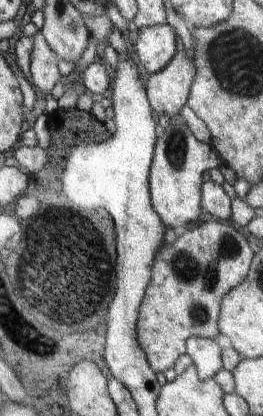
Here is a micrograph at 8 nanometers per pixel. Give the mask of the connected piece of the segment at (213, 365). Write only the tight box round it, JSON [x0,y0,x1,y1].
[185,336,223,380]

